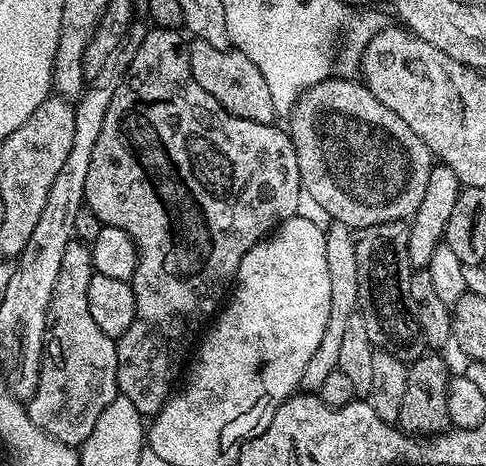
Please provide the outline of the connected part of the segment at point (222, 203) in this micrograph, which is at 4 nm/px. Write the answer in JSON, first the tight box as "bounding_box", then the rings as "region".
{"bounding_box":[84,28,303,416],"region":[[[153,28],[148,31],[142,46],[138,48],[133,62],[129,65],[128,77],[118,88],[117,94],[113,96],[105,112],[101,132],[95,142],[90,171],[87,172],[85,190],[84,205],[91,212],[95,212],[95,216],[99,216],[101,225],[123,228],[123,232],[127,232],[127,236],[131,236],[137,243],[137,271],[131,280],[137,297],[137,321],[131,324],[131,328],[123,337],[116,339],[117,388],[120,397],[131,400],[131,404],[135,404],[135,408],[142,416],[156,416],[165,407],[175,390],[173,385],[177,382],[177,365],[188,356],[192,346],[194,349],[199,338],[196,330],[201,325],[204,327],[222,309],[234,285],[237,269],[243,256],[247,256],[247,252],[253,245],[272,234],[282,222],[296,215],[299,196],[303,192],[297,149],[294,148],[288,133],[282,127],[280,130],[277,124],[259,124],[251,120],[236,118],[234,114],[228,114],[221,107],[219,100],[215,100],[215,96],[203,92],[203,88],[199,88],[199,84],[193,79],[189,63],[189,48],[186,39],[181,39],[181,36],[176,30]]]}

